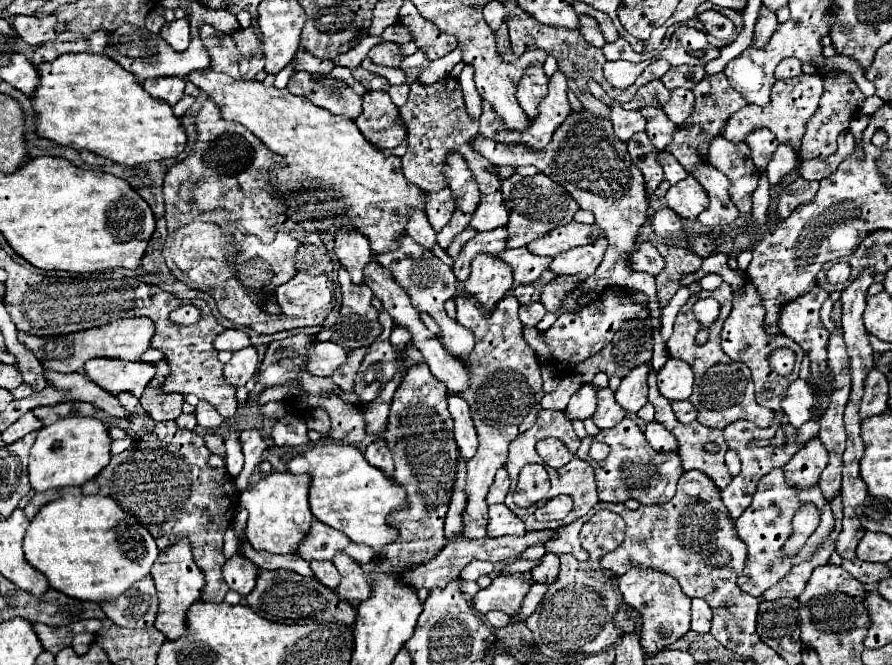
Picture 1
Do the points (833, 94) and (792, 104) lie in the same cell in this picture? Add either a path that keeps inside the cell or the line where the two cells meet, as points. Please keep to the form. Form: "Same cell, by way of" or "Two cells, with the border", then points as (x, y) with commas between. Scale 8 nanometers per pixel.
Two cells, with the border (797, 153), (800, 153), (806, 124), (819, 108), (826, 79)

